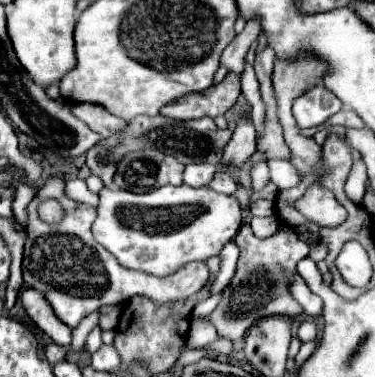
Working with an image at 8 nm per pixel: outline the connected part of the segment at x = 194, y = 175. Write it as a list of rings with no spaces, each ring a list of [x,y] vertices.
[[[197,163],[197,165],[187,165],[185,167],[185,183],[189,187],[205,187],[209,179],[213,179],[217,167],[207,165],[207,163]]]

